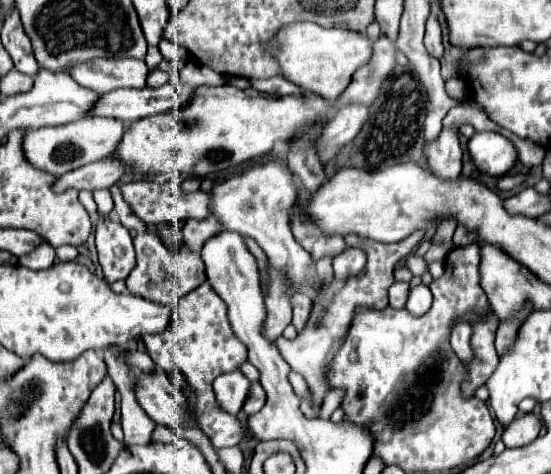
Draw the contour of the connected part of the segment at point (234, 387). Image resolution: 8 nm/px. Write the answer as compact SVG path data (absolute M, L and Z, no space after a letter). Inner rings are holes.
M233 371L233 373L217 377L213 381L217 405L221 405L221 409L225 409L227 413L237 415L249 393L249 385L251 381L241 371Z

